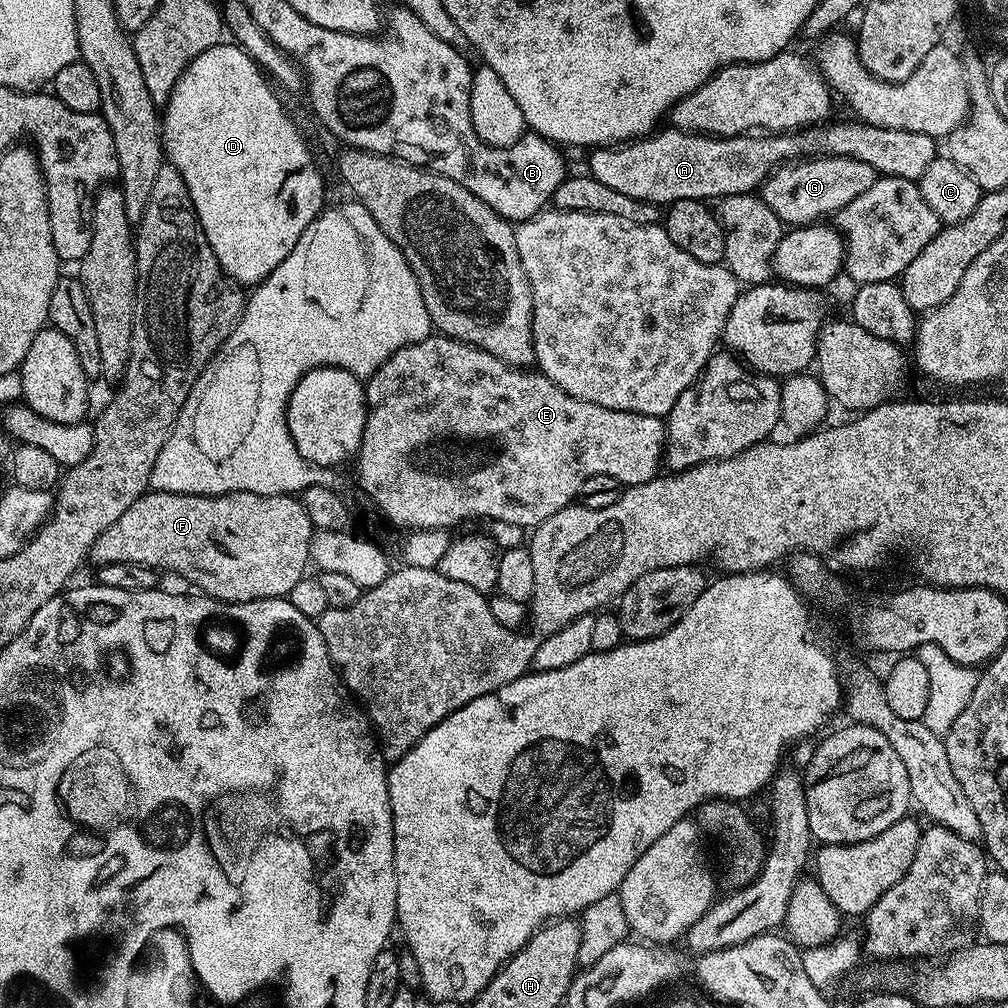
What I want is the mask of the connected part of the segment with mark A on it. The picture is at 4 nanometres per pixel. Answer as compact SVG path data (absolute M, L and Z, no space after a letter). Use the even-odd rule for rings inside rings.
M825 122L817 124L811 128L801 128L795 132L781 132L779 134L745 134L743 136L701 136L699 132L682 132L678 128L671 126L665 127L665 132L661 130L653 131L651 134L639 139L630 140L627 144L619 146L596 146L591 149L592 152L588 156L587 171L594 178L598 178L598 182L603 182L606 186L619 190L621 194L627 194L630 198L638 198L645 200L657 206L667 206L678 202L679 200L698 200L701 202L716 202L726 196L734 194L746 194L747 192L755 193L757 189L763 185L768 179L771 172L776 171L781 164L795 162L801 158L811 158L814 156L845 156L846 158L858 158L858 162L866 162L870 166L874 166L874 170L880 176L897 176L898 178L906 178L907 180L919 181L922 174L926 174L926 166L930 166L930 162L938 159L936 152L937 137L930 134L914 134L910 130L890 130L889 128L879 128L878 126L870 126L863 122L855 122L856 124L832 124L833 122Z

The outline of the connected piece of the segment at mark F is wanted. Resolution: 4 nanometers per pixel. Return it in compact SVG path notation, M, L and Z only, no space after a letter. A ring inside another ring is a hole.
M149 490L143 496L137 498L134 506L130 506L130 510L126 510L126 514L122 514L122 518L118 518L118 522L114 522L114 526L102 530L102 534L91 548L90 560L96 566L109 564L110 562L134 562L157 570L169 568L170 571L185 576L190 583L197 584L200 587L197 589L203 595L210 596L213 600L224 600L228 604L241 604L242 602L254 602L255 600L278 600L287 597L288 592L294 590L294 586L300 580L305 579L304 567L309 567L310 564L308 551L310 550L313 531L312 522L303 508L302 500L292 494L287 496L263 496L253 492L227 492L225 496L191 496L190 494Z

